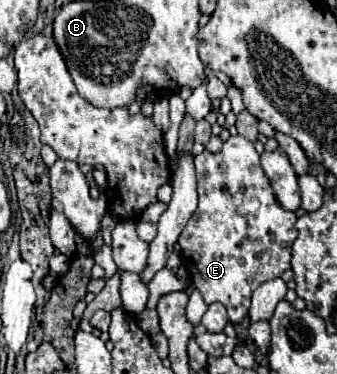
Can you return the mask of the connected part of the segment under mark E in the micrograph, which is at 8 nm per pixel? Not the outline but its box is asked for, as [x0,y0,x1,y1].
[179,136,297,324]

